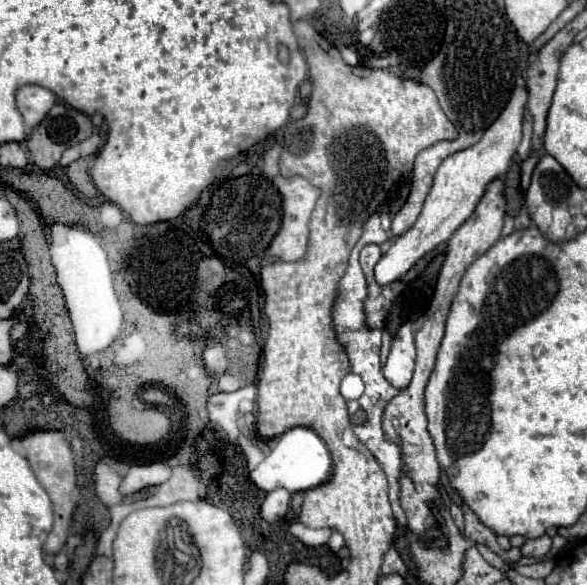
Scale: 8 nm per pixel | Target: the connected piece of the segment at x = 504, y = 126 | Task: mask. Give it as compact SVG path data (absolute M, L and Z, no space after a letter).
M515 87L507 107L497 117L497 121L483 133L481 141L463 151L449 155L441 163L441 167L435 173L433 187L425 199L419 219L407 233L399 235L395 239L391 249L375 265L375 279L379 285L389 285L389 283L401 279L425 253L435 249L439 243L445 243L471 217L471 213L473 213L475 205L479 203L481 195L485 193L487 185L495 177L501 177L507 173L511 157L521 141L521 121L523 121L525 103L527 103L527 89Z

